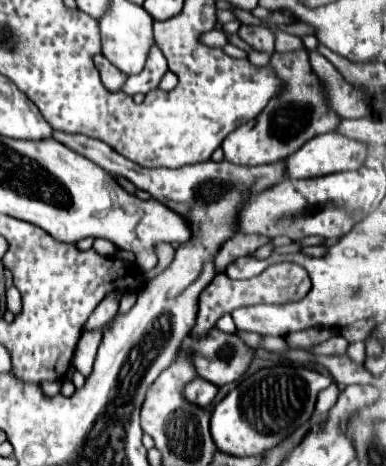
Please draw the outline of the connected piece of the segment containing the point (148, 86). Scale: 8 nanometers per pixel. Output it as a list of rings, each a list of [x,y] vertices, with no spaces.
[[[153,46],[143,72],[137,76],[129,76],[129,80],[123,84],[123,92],[129,96],[133,96],[137,92],[147,94],[159,86],[165,72],[167,72],[167,60],[161,54],[161,50],[157,46]]]

